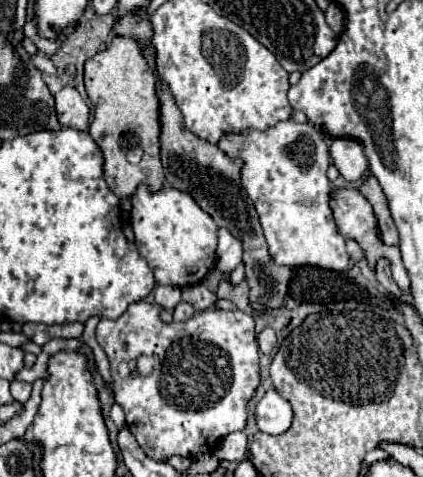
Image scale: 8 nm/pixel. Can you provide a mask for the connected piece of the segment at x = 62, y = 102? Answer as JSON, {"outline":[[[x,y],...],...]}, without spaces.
{"outline":[[[62,88],[54,98],[56,98],[56,116],[62,126],[70,126],[78,130],[88,128],[90,110],[76,88]]]}

